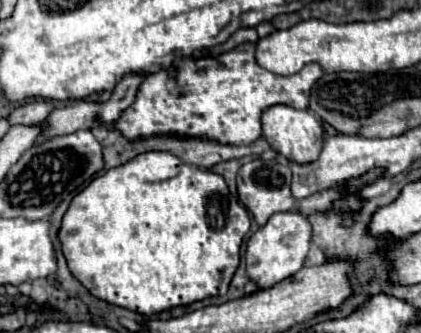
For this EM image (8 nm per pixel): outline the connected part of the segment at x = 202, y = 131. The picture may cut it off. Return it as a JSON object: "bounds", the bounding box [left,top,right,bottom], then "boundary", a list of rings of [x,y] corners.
{"bounds":[114,42,324,144],"boundary":[[[246,42],[240,44],[238,48],[224,52],[220,56],[206,56],[206,58],[176,58],[174,60],[174,70],[176,76],[172,76],[168,70],[160,70],[154,74],[148,74],[146,80],[140,84],[136,100],[132,106],[128,106],[122,116],[114,122],[114,130],[120,132],[124,138],[134,140],[134,138],[144,138],[152,134],[180,134],[180,136],[190,136],[190,138],[208,138],[208,140],[218,140],[222,144],[252,144],[262,136],[262,112],[268,110],[270,106],[276,104],[288,104],[292,108],[308,108],[308,96],[312,84],[324,74],[322,66],[318,62],[306,64],[300,72],[292,76],[276,76],[274,72],[268,72],[256,62],[256,44]]]}

